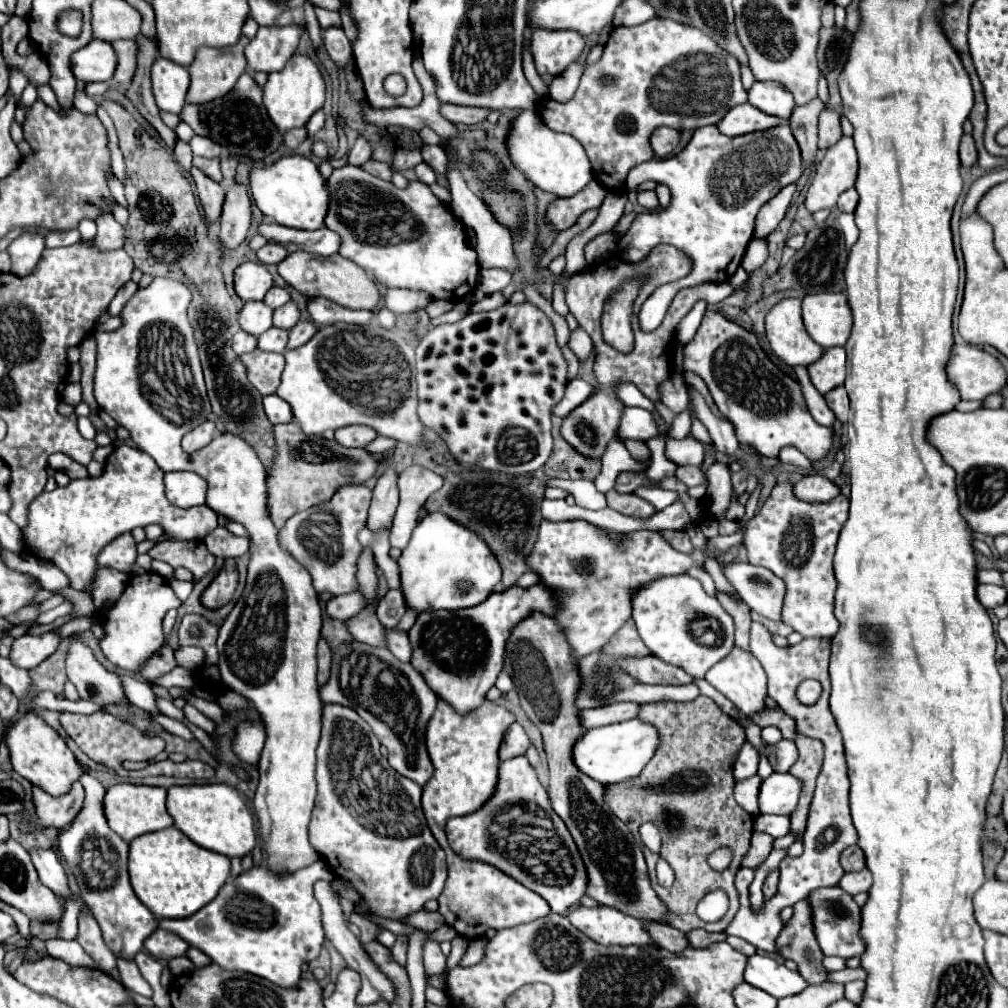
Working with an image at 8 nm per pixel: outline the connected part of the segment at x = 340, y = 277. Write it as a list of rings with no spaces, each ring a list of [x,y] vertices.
[[[294,252],[294,254],[288,254],[278,264],[278,274],[286,280],[286,284],[290,284],[300,294],[322,296],[344,308],[374,312],[382,300],[382,294],[378,292],[378,286],[372,282],[372,278],[360,266],[342,258],[340,254],[322,258],[322,256],[308,254],[308,252]]]

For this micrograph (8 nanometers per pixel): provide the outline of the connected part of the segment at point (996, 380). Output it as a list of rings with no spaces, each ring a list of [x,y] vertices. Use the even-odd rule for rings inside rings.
[[[952,346],[946,372],[962,400],[984,400],[1006,384],[1002,364],[980,348]]]

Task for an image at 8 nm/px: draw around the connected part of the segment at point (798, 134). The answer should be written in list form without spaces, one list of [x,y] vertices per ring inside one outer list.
[[[814,98],[812,102],[804,106],[796,106],[792,116],[788,118],[788,126],[800,146],[802,160],[806,168],[816,166],[816,142],[818,142],[818,114],[824,110],[820,98]]]

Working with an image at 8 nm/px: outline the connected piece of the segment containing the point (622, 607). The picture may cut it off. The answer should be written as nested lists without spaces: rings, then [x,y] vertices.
[[[542,520],[538,528],[538,542],[534,544],[534,550],[526,556],[526,564],[530,570],[534,570],[540,578],[540,584],[548,586],[554,592],[562,592],[562,606],[558,606],[554,618],[562,626],[562,632],[570,644],[570,654],[574,660],[600,650],[614,634],[624,626],[630,616],[630,600],[632,592],[650,582],[654,576],[666,576],[666,574],[682,574],[692,566],[704,564],[704,554],[700,550],[694,550],[694,554],[682,554],[676,552],[660,534],[650,530],[636,530],[630,534],[622,534],[622,538],[610,536],[604,528],[594,526],[586,520],[570,520],[570,522],[548,522]]]

